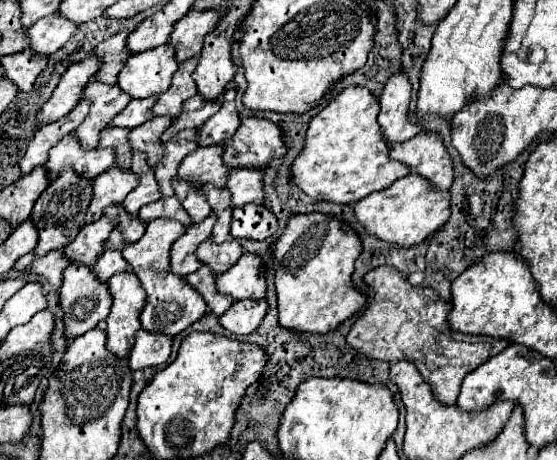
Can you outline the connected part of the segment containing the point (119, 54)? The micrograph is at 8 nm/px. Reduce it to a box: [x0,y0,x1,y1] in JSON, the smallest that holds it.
[95,32,131,84]

